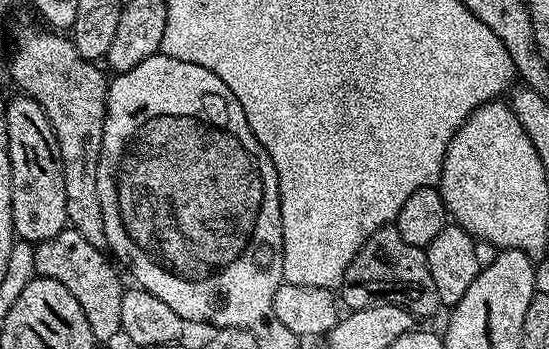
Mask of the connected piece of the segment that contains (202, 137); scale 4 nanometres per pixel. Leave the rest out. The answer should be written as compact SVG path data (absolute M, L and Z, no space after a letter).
M159 54L144 58L144 62L140 62L140 66L132 66L132 70L117 73L109 81L106 90L106 121L100 162L96 170L96 186L100 190L100 210L104 210L106 248L112 256L114 251L113 259L134 275L133 283L137 287L156 294L156 298L161 298L163 302L168 302L168 306L172 306L172 310L180 314L183 322L190 323L191 320L194 324L202 324L207 320L213 326L243 328L246 324L262 322L262 308L274 308L270 284L279 287L284 283L282 207L276 166L272 166L272 158L268 158L264 146L260 146L260 142L252 134L248 118L244 118L244 110L236 94L232 94L232 90L228 90L228 86L224 86L224 82L220 82L220 78L212 74L212 70L204 70L204 66L180 62L180 58Z

